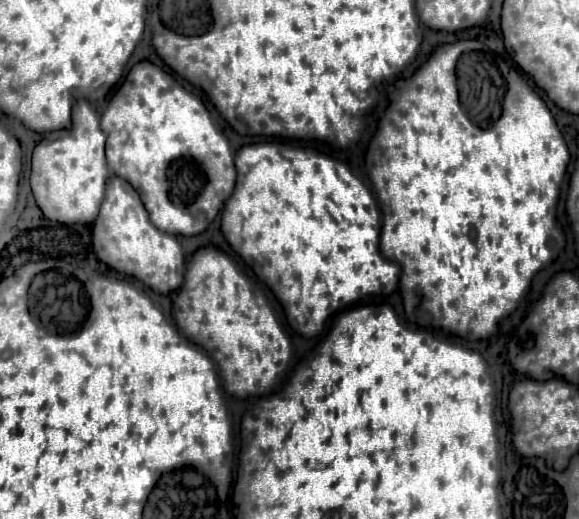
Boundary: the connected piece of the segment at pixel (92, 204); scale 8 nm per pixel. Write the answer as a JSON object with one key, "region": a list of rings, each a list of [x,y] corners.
{"region":[[[79,99],[73,107],[73,127],[47,133],[33,151],[29,177],[31,189],[39,209],[51,221],[65,225],[91,225],[99,215],[109,179],[109,167],[105,159],[105,135],[93,113],[95,111],[89,101]]]}

